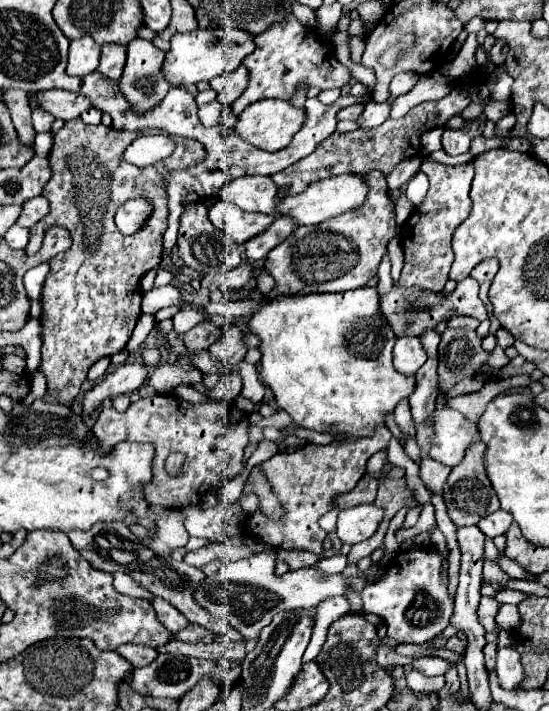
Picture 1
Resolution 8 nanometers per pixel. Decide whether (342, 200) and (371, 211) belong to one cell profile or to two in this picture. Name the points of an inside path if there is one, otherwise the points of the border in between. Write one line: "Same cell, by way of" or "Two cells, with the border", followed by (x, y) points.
Two cells, with the border (325, 222), (340, 216), (340, 214), (360, 209), (360, 206), (364, 205), (369, 194), (369, 184), (366, 180)

